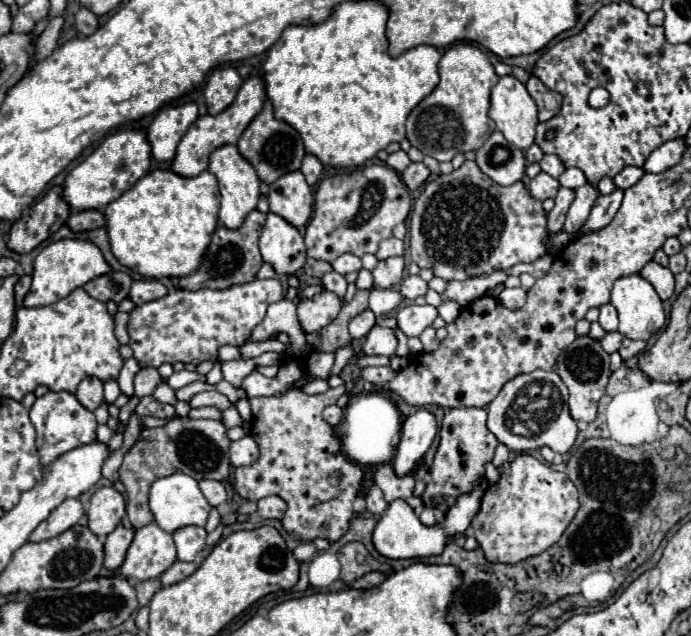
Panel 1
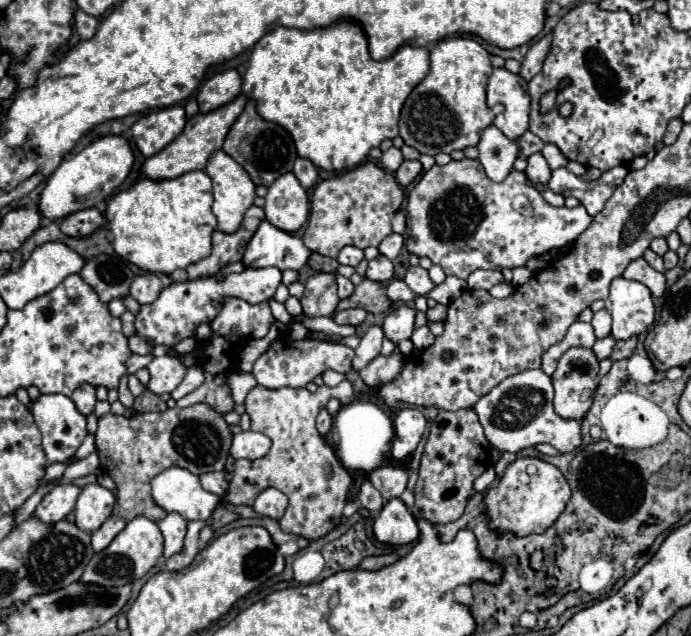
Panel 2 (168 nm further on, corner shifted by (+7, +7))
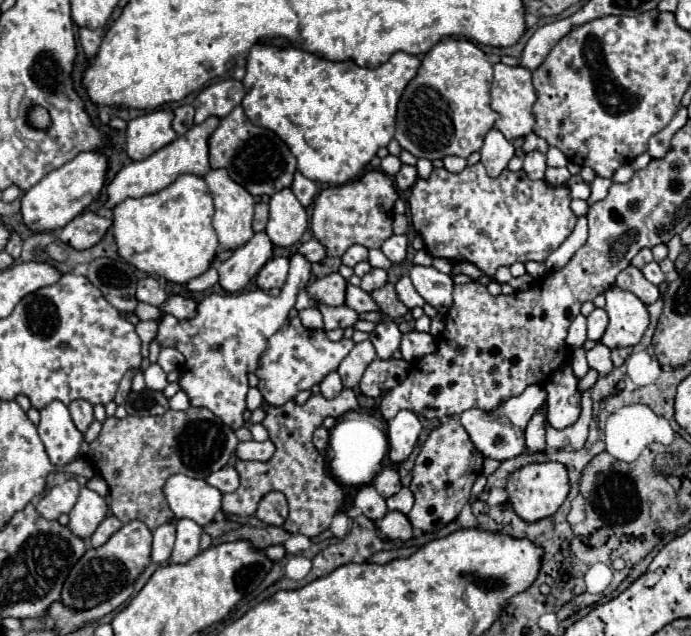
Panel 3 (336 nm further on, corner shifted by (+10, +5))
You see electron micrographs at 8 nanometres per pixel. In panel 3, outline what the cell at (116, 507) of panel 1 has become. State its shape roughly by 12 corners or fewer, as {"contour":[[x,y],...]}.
{"contour":[[81,487],[69,529],[87,541],[105,519],[107,501]]}

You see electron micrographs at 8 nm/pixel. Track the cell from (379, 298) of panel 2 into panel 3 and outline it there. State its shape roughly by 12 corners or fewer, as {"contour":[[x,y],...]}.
{"contour":[[385,283],[371,291],[379,311],[395,321],[407,307],[395,295],[395,285]]}

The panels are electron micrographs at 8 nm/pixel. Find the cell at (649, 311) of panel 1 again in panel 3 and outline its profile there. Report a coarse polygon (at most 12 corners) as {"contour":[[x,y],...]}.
{"contour":[[627,289],[605,291],[601,343],[633,347],[649,327],[647,305]]}

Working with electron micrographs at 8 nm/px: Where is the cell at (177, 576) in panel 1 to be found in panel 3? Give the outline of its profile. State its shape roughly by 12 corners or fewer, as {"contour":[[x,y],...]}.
{"contour":[[191,519],[177,521],[173,563],[187,563],[201,551],[203,529]]}

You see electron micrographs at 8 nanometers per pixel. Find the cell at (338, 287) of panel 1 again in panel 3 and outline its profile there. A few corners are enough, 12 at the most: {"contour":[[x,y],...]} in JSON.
{"contour":[[347,283],[345,305],[363,311],[377,311],[369,293]]}

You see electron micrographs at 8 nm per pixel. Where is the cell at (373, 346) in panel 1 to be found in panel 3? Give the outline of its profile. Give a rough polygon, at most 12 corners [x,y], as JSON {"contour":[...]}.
{"contour":[[357,343],[341,361],[343,387],[353,389],[377,357],[373,343]]}

